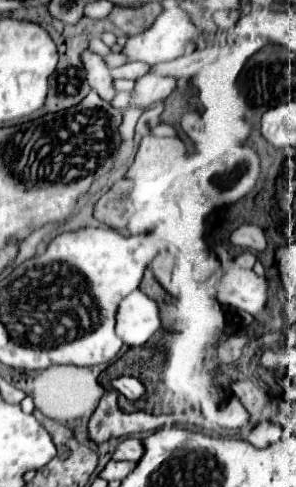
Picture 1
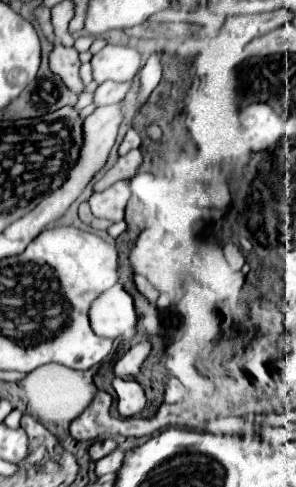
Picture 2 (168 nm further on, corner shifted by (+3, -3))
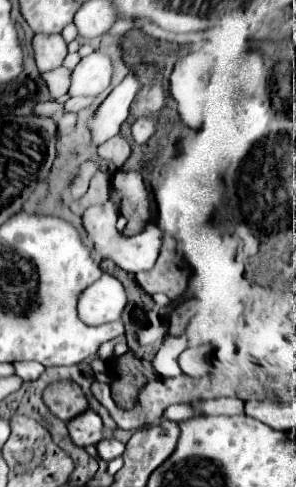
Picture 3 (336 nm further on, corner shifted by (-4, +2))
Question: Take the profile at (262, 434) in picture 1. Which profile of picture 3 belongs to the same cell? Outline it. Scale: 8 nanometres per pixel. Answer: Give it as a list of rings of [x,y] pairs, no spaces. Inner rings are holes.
[[[173,405],[173,407],[169,407],[169,409],[165,411],[163,417],[179,423],[179,421],[187,421],[187,419],[197,417],[197,411],[195,411],[191,405]]]

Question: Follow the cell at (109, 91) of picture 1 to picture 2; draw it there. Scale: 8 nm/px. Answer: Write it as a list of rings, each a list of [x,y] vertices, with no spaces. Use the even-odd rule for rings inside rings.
[[[56,44],[54,50],[50,52],[50,72],[56,74],[68,88],[72,88],[76,94],[82,90],[82,82],[78,78],[78,68],[80,68],[80,60],[78,60],[78,52],[74,48]]]

